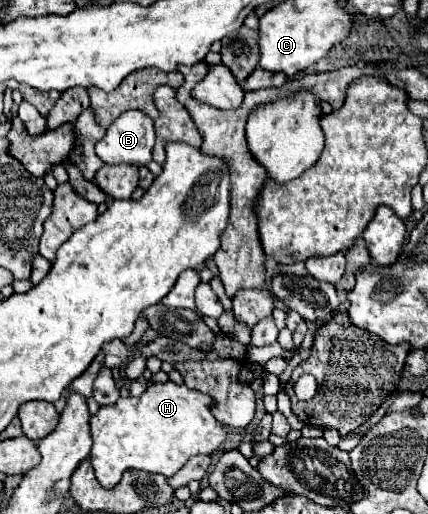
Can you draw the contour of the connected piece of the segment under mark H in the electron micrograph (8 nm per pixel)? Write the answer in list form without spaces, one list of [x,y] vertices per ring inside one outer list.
[[[166,382],[166,384],[148,384],[148,388],[138,396],[128,396],[128,398],[120,398],[114,406],[102,406],[92,418],[90,418],[90,434],[92,434],[92,452],[90,452],[90,462],[94,468],[94,474],[100,482],[102,488],[110,490],[114,488],[122,474],[130,468],[136,470],[146,470],[146,472],[156,472],[156,474],[164,474],[166,478],[170,478],[172,474],[176,474],[190,456],[194,454],[212,454],[224,440],[226,440],[226,426],[218,424],[218,420],[214,420],[212,412],[210,412],[210,396],[198,392],[198,390],[190,390],[184,384],[178,386],[174,382]]]

